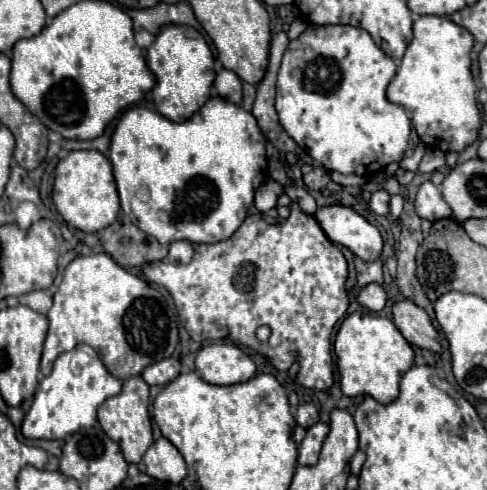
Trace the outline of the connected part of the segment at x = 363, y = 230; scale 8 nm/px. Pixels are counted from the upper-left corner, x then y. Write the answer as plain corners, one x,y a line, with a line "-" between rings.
333,202
317,208
315,218
331,242
349,248
361,260
371,262
381,256
383,238
379,230
353,208
341,202

